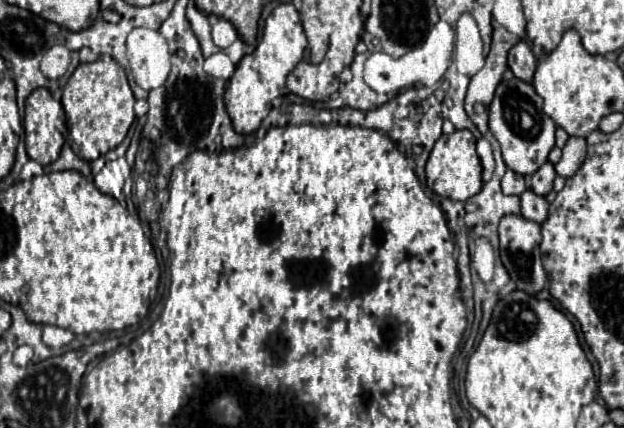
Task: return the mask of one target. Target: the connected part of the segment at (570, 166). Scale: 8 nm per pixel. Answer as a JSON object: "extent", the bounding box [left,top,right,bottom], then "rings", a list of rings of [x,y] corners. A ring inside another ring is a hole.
{"extent":[556,137,587,177],"rings":[[[570,137],[566,147],[562,149],[562,159],[556,165],[556,173],[560,177],[572,177],[580,165],[584,163],[587,155],[587,143],[584,137]]]}

